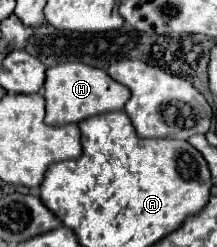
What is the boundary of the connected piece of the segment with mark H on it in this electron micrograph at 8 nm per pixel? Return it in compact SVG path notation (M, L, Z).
M63 62L47 69L45 78L45 122L51 126L65 126L65 124L79 124L87 118L123 110L125 100L129 100L129 88L117 84L105 70L87 66L83 62Z

